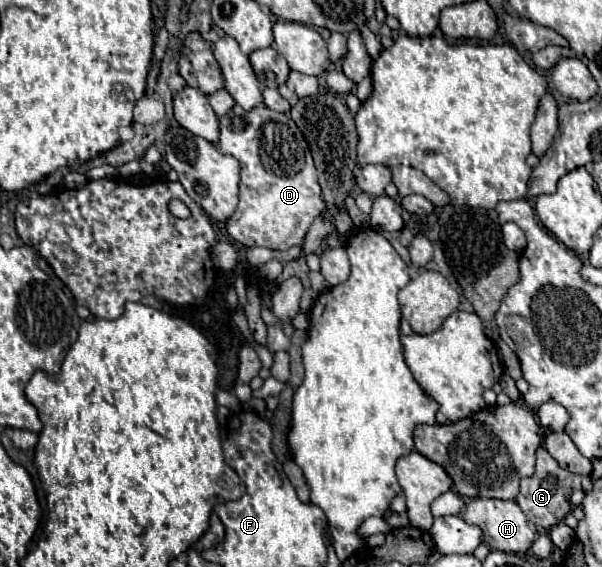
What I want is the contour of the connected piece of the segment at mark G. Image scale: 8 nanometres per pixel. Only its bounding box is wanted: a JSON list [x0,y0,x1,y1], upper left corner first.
[517,448,581,528]

